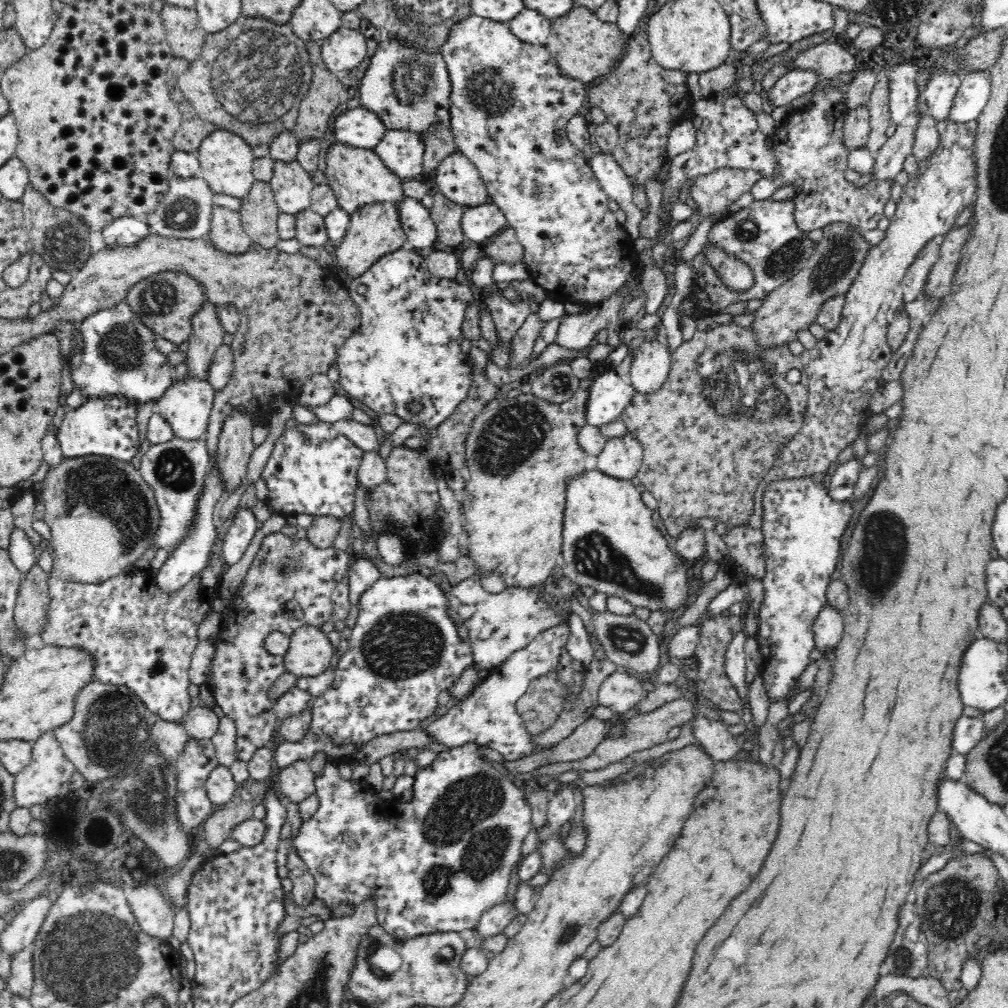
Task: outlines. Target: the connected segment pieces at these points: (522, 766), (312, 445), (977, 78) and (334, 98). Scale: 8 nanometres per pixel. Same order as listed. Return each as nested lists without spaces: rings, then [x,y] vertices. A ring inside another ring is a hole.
[[[589,717],[584,724],[580,724],[568,737],[564,738],[550,750],[532,752],[520,760],[507,762],[504,768],[507,772],[527,773],[536,771],[542,766],[562,764],[562,762],[578,762],[588,758],[594,749],[610,732],[610,722]]]
[[[295,423],[276,440],[260,476],[267,488],[264,499],[275,513],[284,516],[310,514],[342,519],[352,513],[358,468],[363,457],[361,448],[352,444],[332,423]]]
[[[988,71],[963,76],[961,86],[952,100],[950,114],[945,119],[954,124],[976,120],[990,98],[990,84],[992,79]]]
[[[316,40],[305,41],[306,52],[308,53],[308,58],[310,62],[310,67],[312,67],[312,84],[306,92],[306,97],[301,100],[300,106],[298,108],[298,116],[295,120],[293,134],[301,141],[304,138],[316,138],[317,140],[322,140],[325,136],[325,132],[330,122],[330,114],[336,110],[338,102],[340,102],[340,92],[343,93],[342,84],[337,78],[337,74],[332,73],[321,57],[321,45]]]

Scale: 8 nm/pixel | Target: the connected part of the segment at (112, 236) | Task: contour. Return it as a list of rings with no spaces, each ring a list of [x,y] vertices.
[[[121,216],[112,219],[101,229],[106,247],[116,245],[127,247],[150,235],[144,217]]]

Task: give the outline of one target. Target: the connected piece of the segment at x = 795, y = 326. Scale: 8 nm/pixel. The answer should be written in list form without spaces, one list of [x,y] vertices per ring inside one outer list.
[[[840,221],[827,224],[822,230],[823,237],[817,243],[816,248],[814,248],[812,256],[808,257],[808,262],[804,265],[804,268],[797,272],[796,276],[769,292],[766,298],[763,299],[762,304],[753,312],[749,328],[751,328],[751,335],[754,342],[756,342],[756,347],[764,350],[778,349],[790,343],[791,340],[796,340],[796,332],[798,330],[807,329],[810,323],[816,322],[815,318],[821,304],[831,296],[844,295],[856,278],[860,265],[870,248],[870,245],[864,241],[862,232],[852,232],[848,223]]]

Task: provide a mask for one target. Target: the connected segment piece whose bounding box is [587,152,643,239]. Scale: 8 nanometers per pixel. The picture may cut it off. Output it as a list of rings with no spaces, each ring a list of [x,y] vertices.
[[[594,152],[587,158],[589,167],[593,170],[596,180],[602,190],[611,200],[620,204],[625,211],[627,220],[623,224],[628,234],[633,238],[639,238],[638,225],[642,222],[643,212],[632,203],[632,189],[629,176],[615,161],[612,154]]]

